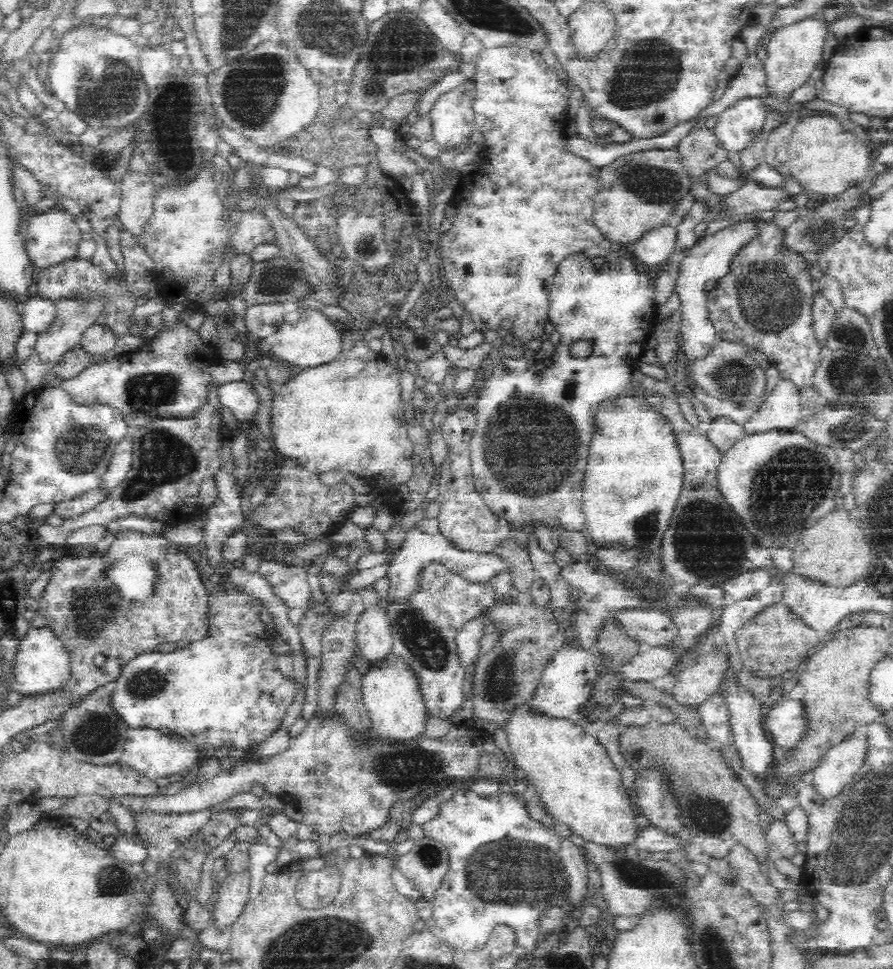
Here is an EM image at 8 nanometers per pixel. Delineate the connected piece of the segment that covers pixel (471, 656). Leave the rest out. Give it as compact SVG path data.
M481 617L466 622L455 640L458 662L463 668L473 668L480 655L480 638L484 635L484 622Z

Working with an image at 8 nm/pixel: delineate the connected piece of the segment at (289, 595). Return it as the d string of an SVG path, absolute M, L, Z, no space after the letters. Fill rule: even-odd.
M276 557L272 560L262 559L258 572L288 610L304 610L311 595L306 571L307 568L292 566L288 560Z

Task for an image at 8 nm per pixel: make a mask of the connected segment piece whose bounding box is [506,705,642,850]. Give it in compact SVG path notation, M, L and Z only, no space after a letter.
M527 705L516 710L506 734L518 772L525 774L526 780L533 785L555 823L565 824L578 838L595 846L626 850L636 844L642 832L638 826L636 806L623 786L622 774L616 770L607 751L592 734L570 719L533 718L527 714Z

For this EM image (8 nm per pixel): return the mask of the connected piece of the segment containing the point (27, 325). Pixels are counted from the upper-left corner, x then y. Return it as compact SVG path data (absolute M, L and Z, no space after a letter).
M33 295L21 309L23 329L32 334L43 334L54 323L56 313L53 303Z

